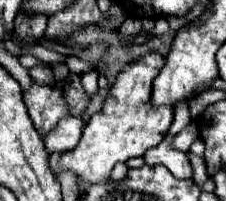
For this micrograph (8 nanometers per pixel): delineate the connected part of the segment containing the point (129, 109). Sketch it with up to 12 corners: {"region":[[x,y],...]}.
{"region":[[165,59],[123,67],[63,171],[87,185],[163,141],[173,109],[149,107]]}

